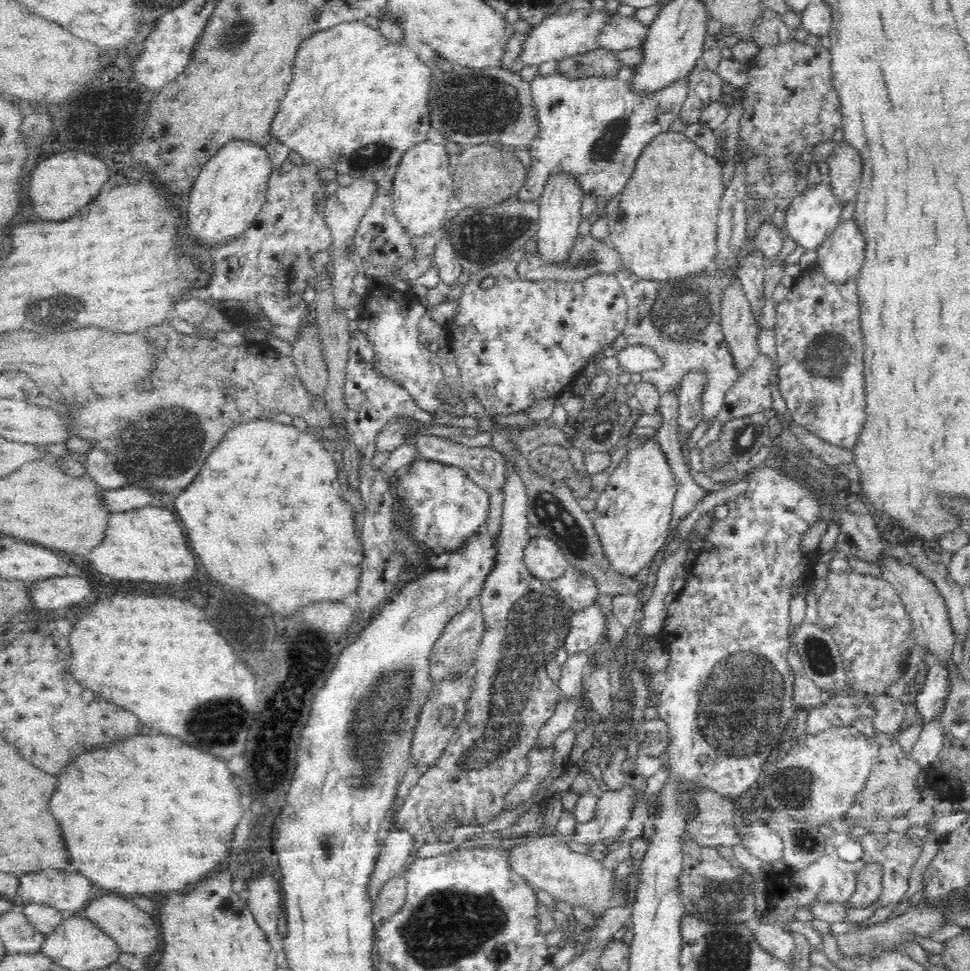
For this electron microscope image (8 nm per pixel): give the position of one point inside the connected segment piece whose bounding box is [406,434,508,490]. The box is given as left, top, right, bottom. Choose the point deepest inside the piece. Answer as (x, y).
(485, 466)

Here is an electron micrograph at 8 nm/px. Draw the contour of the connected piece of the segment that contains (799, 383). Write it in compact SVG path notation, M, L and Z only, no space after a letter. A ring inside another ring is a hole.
M812 264L802 270L801 274L795 278L791 291L785 296L783 301L777 304L776 322L773 326L773 330L775 331L775 345L777 348L777 364L779 366L777 368L779 392L787 405L787 416L791 422L808 429L814 434L817 434L826 442L831 442L834 446L845 447L846 449L853 448L854 442L856 442L864 428L868 415L864 376L864 348L866 347L864 347L864 333L861 327L859 302L860 299L855 278L848 280L848 282L844 282L844 284L841 282L832 282L819 266Z

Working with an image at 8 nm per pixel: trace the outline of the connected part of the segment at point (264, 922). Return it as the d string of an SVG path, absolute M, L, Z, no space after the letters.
M264 871L262 875L246 882L249 890L247 905L252 912L256 923L264 931L264 935L274 936L279 926L280 914L283 914L283 905L280 904L280 893L272 873Z

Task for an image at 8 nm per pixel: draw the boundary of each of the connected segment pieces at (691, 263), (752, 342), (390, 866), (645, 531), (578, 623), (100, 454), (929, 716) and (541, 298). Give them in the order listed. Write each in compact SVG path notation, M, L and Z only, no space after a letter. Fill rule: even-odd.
M668 131L656 138L652 138L650 146L644 148L640 158L638 158L634 172L629 178L624 190L620 193L619 207L610 214L608 228L611 244L616 247L616 250L622 255L625 268L631 270L638 278L661 282L664 281L679 281L688 277L699 277L704 275L714 268L714 260L717 255L717 234L718 234L718 214L720 214L720 206L722 204L724 187L724 172L722 171L723 163L718 162L714 156L708 155L700 149L694 142L691 142L680 132Z
M730 279L720 300L721 329L729 344L736 368L748 370L761 351L758 347L758 327L752 316L750 301L745 295L742 283Z
M394 829L388 833L384 848L380 851L369 884L371 898L378 896L381 886L392 876L401 875L414 857L414 836L404 830Z
M657 435L648 439L642 446L630 450L627 456L609 476L604 490L596 497L597 503L592 514L596 532L600 543L604 547L606 559L612 569L620 575L634 578L642 569L648 567L655 560L656 554L665 547L670 539L673 502L677 493L677 482L671 466L668 464L667 454Z
M594 603L593 606L577 611L570 619L571 627L565 640L567 654L576 654L580 650L588 650L596 642L604 639L608 623L602 608Z
M93 447L85 453L86 473L102 488L119 489L128 484L128 478L118 470L117 463L104 449Z
M937 660L929 668L924 688L916 696L915 705L918 708L918 714L920 714L922 728L927 722L940 716L948 694L948 669L944 663Z
M506 259L498 264L492 264L488 268L480 270L480 272L471 274L466 284L459 287L455 292L457 295L458 306L456 306L456 314L451 322L446 322L444 328L446 329L447 345L452 347L454 354L456 355L456 364L459 368L460 382L462 382L462 390L460 390L460 398L464 400L464 403L470 399L478 400L478 403L482 405L487 412L492 414L518 414L518 412L525 411L527 408L534 406L539 400L543 398L552 398L556 402L556 398L564 390L570 389L570 384L574 380L579 380L580 372L582 368L588 365L588 360L592 356L596 356L596 353L600 353L602 348L606 344L612 342L619 334L622 334L622 330L626 326L628 305L624 291L621 289L621 284L617 281L617 278L613 274L600 273L585 278L583 281L576 282L554 282L554 281L534 281L528 278L522 278L519 275L517 266L518 259ZM492 276L494 278L494 286L488 288L488 290L482 290L480 288L480 282L484 278Z

